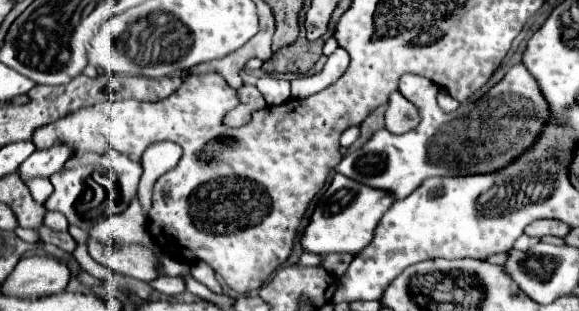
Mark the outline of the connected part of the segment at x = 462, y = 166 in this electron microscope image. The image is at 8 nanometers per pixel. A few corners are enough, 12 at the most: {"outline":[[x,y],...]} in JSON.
{"outline":[[513,66],[451,114],[439,86],[407,74],[421,106],[405,134],[379,130],[335,166],[403,200],[431,176],[491,174],[551,118]]}

